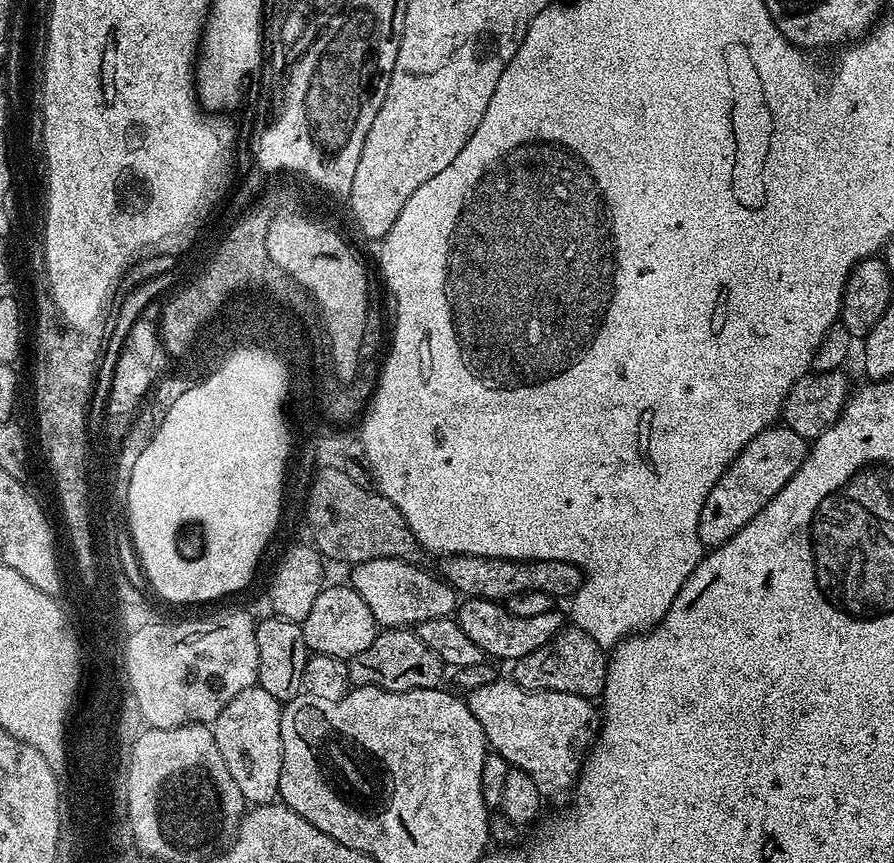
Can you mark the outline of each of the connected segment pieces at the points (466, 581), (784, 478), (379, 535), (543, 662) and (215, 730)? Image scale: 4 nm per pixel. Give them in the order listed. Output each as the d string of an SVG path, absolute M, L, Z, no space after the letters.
M445 555L441 560L444 561L438 569L439 575L464 598L507 602L510 594L523 594L525 590L542 590L542 594L553 598L570 598L584 582L583 571L577 564L558 562L555 558L507 560L489 556Z
M769 426L763 428L754 438L750 438L750 442L746 442L746 446L738 454L738 458L734 458L734 462L724 471L722 478L718 478L714 490L710 490L702 506L702 514L696 518L698 538L704 543L705 549L722 546L727 540L734 538L734 534L738 534L738 530L742 530L742 526L746 526L750 518L754 518L754 514L761 512L772 501L774 494L778 494L778 490L782 490L782 486L786 486L786 482L794 478L798 466L802 466L802 462L808 457L809 447L809 441L804 440L802 434L794 434L794 430L787 426Z
M320 468L308 488L308 501L304 512L308 515L311 543L321 557L337 560L340 564L355 566L374 558L405 560L407 564L420 564L422 549L416 535L410 530L406 518L378 490L358 486L342 470Z
M570 626L561 629L546 646L516 660L511 668L513 683L531 692L572 693L594 698L604 690L607 657L605 651L585 631Z
M253 686L230 698L230 702L226 702L224 709L210 724L214 742L218 746L218 754L222 754L223 760L226 761L226 770L230 770L238 790L242 790L245 801L252 806L273 803L280 791L280 767L284 764L280 742L281 707L281 701L276 700L274 694L266 694L266 690Z

